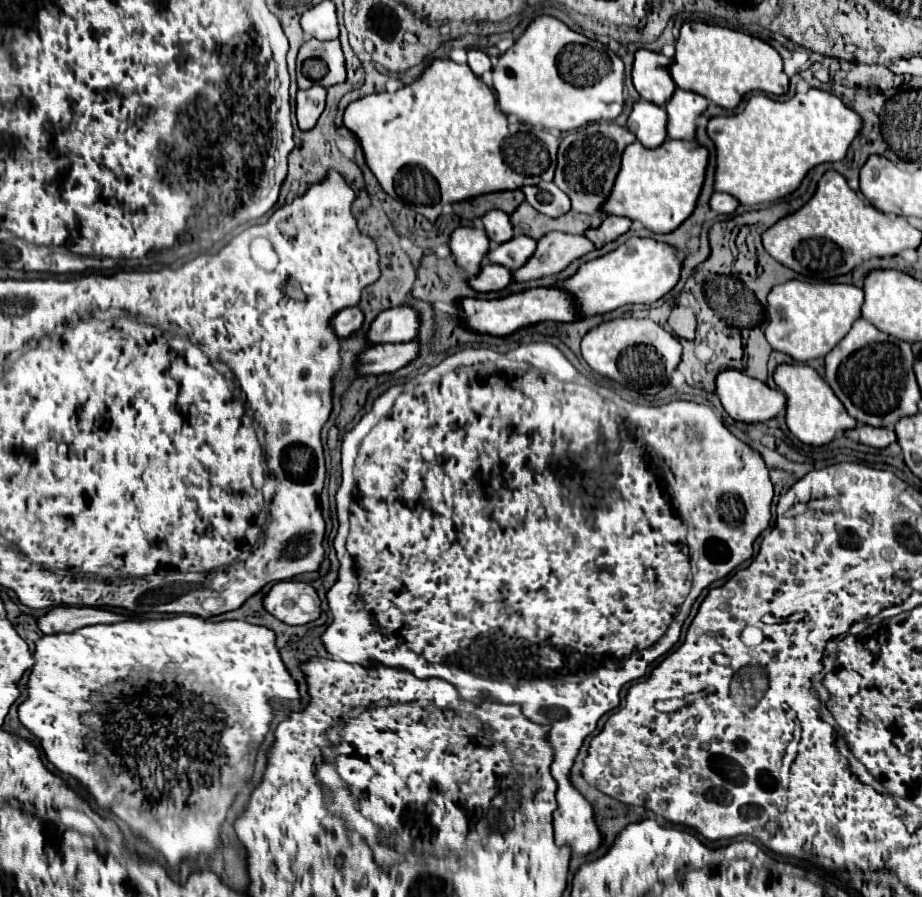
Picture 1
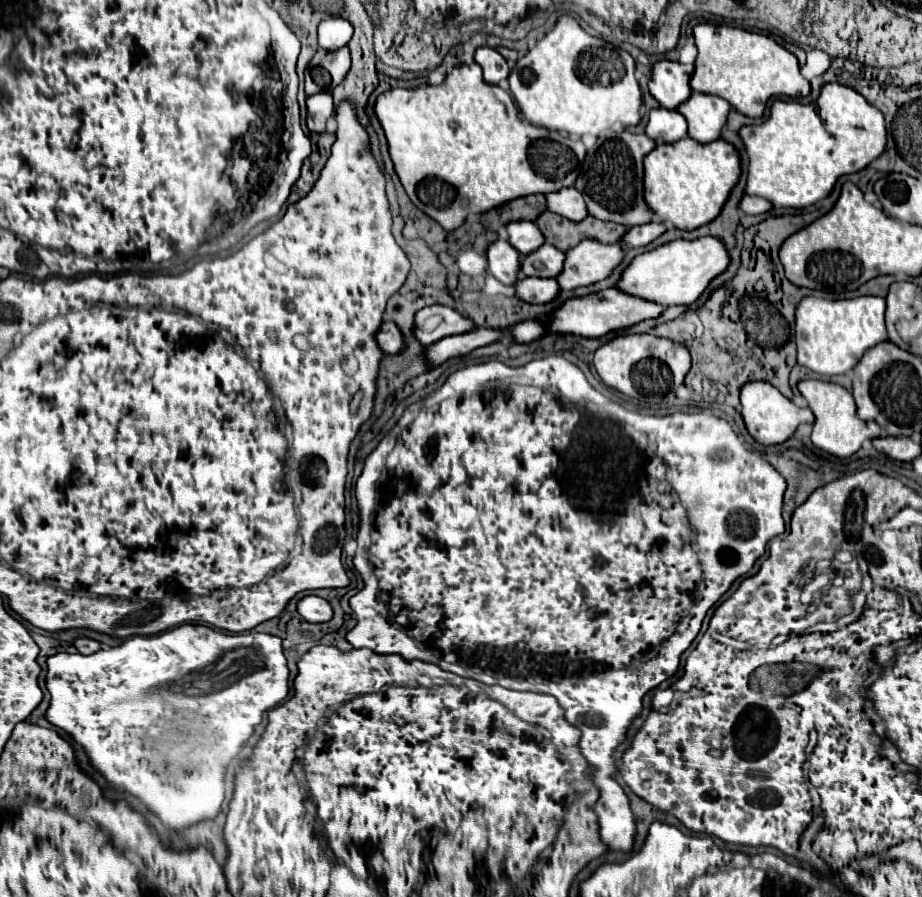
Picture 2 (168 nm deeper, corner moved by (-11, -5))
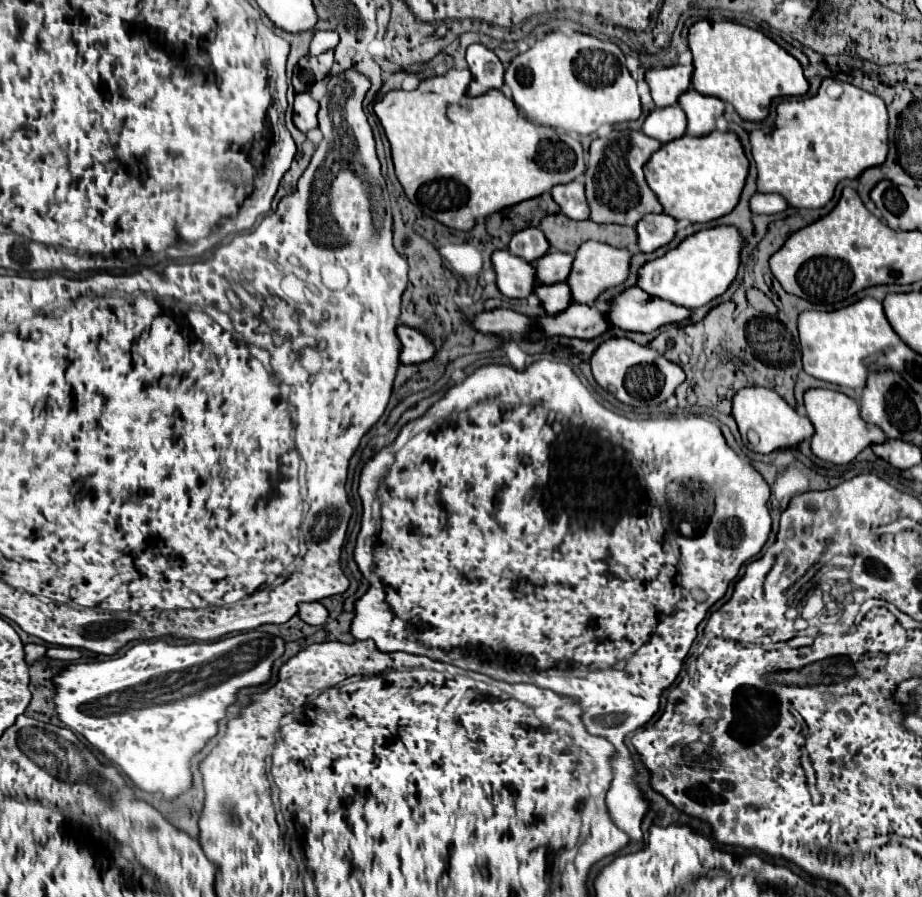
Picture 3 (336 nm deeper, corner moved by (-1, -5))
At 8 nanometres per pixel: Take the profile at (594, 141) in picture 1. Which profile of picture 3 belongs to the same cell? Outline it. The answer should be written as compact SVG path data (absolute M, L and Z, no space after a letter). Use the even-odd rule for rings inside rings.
M611 131L605 137L599 137L591 143L589 149L589 169L585 173L585 191L591 207L591 219L595 223L617 223L635 227L639 219L647 213L661 213L661 203L655 199L655 193L649 189L643 165L651 155L661 147L657 139L647 137L641 131ZM623 165L627 169L623 169ZM655 205L655 209L653 209Z

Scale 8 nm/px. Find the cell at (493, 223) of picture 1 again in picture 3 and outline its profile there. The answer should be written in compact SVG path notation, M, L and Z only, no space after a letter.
M529 227L529 229L515 233L509 243L509 253L517 255L529 263L541 259L547 251L549 251L549 243L543 237L543 231L535 229L535 227Z

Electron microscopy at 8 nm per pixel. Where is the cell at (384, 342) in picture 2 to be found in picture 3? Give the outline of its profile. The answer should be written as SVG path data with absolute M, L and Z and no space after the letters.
M399 325L397 335L403 343L401 363L425 363L435 357L435 353L437 353L435 345L431 343L431 339L425 333L411 329L407 325Z

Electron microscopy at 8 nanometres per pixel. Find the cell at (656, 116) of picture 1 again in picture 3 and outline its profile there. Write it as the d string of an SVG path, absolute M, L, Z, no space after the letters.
M679 107L657 109L643 123L643 133L647 137L659 139L661 143L669 143L677 137L683 137L685 129L687 129L687 117Z

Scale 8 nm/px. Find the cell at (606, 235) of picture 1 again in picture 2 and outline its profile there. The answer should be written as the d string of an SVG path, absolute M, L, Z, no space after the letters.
M659 221L643 223L643 225L637 225L637 227L631 227L631 229L621 237L619 245L621 245L623 251L633 249L633 247L643 247L643 245L649 245L653 239L657 239L663 231L665 231L665 225L659 223Z

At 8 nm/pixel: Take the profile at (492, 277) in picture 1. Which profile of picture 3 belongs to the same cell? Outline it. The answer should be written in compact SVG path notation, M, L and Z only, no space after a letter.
M555 283L555 285L539 285L535 289L537 297L541 299L545 311L549 315L557 315L561 311L565 311L571 305L571 289L567 287L567 283Z

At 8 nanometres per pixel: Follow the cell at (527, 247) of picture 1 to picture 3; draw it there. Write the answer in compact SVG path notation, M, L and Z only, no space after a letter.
M549 251L549 255L539 259L539 263L537 263L539 283L555 285L555 283L567 281L567 275L571 273L571 263L573 263L573 255Z

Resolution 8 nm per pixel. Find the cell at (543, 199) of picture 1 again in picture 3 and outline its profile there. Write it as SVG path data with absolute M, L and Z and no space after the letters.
M581 179L553 187L551 195L561 207L561 213L565 213L567 217L577 219L577 221L589 219L589 207L587 207L587 197L585 197Z

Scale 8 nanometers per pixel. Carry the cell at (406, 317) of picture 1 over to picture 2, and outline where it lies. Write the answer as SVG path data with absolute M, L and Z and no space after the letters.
M429 305L417 311L413 337L421 345L431 345L447 335L467 333L473 329L473 323L459 311L443 305Z

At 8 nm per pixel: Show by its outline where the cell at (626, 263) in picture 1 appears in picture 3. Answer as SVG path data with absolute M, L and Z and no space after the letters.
M717 225L711 229L703 229L687 237L679 247L671 249L667 255L645 263L639 271L637 285L649 295L657 295L659 299L667 299L681 307L703 307L715 297L723 295L735 281L743 247L745 239L735 225Z

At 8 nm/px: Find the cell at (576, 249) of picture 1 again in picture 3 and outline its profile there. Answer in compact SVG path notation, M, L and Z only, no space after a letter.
M587 241L579 247L575 253L573 269L567 279L567 285L571 287L573 301L575 303L593 303L603 291L617 287L627 281L629 277L629 265L631 265L631 251L627 249L617 249L599 241Z

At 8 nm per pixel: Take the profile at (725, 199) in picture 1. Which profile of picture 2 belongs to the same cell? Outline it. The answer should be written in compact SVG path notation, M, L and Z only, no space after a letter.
M743 195L741 201L739 201L739 209L745 213L745 215L759 215L759 213L765 213L771 209L769 201L763 199L763 197L753 197L753 195Z

